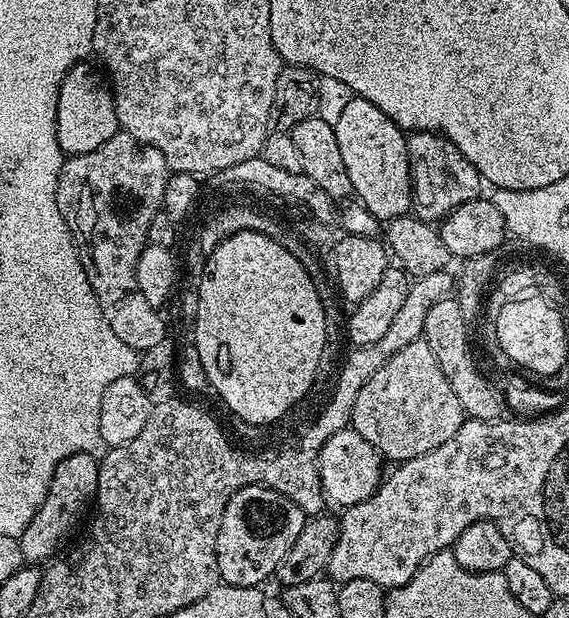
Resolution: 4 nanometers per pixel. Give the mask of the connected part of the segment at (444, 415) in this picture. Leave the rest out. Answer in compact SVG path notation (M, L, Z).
M419 339L408 343L408 347L404 347L395 357L388 359L388 363L384 367L380 367L380 371L376 371L376 375L372 375L372 379L368 379L364 383L364 387L360 387L360 395L356 395L356 403L350 419L353 429L364 439L368 439L368 443L372 443L372 447L376 447L387 462L401 463L403 461L411 461L413 457L423 457L428 451L448 443L448 439L452 439L456 435L456 431L460 431L462 422L467 420L467 416L460 407L460 399L456 399L456 391L452 391L452 383L448 383L444 371L440 371L440 363L436 363L436 355L432 355L432 347L428 347L425 339Z

